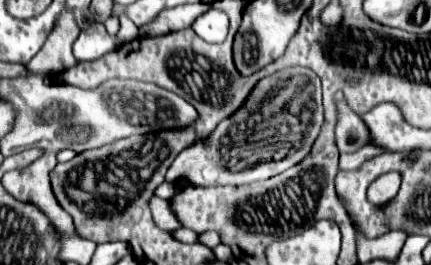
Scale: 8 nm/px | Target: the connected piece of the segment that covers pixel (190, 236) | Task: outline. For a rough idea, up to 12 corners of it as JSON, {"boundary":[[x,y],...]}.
{"boundary":[[188,228],[170,232],[178,242],[194,244],[196,232]]}

